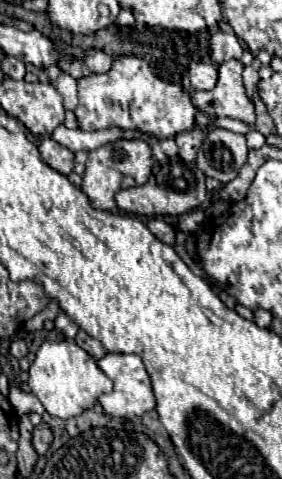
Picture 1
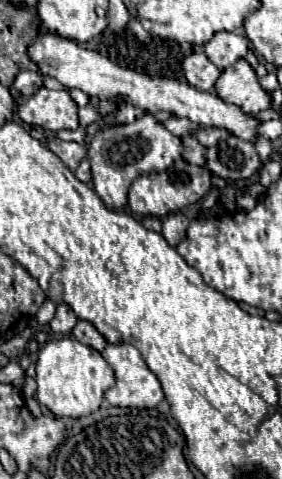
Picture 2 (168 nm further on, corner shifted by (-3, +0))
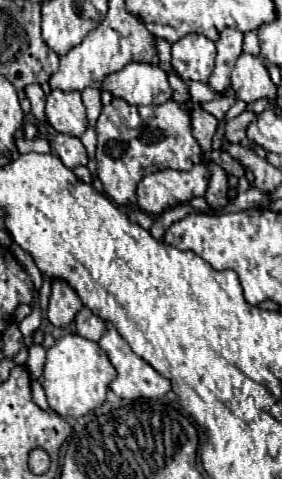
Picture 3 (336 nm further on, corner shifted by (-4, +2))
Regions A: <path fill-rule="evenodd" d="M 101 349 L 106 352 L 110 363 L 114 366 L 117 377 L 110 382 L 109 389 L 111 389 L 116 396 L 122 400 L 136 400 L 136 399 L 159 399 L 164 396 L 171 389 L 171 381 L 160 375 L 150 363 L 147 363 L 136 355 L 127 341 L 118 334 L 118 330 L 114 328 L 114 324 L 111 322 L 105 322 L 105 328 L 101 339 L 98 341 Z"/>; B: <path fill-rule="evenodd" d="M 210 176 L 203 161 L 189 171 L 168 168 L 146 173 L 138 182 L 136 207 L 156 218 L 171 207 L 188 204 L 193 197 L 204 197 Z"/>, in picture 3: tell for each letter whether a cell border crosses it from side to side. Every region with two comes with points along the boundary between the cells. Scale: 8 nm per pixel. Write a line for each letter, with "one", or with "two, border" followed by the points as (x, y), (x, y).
A: one
B: one

